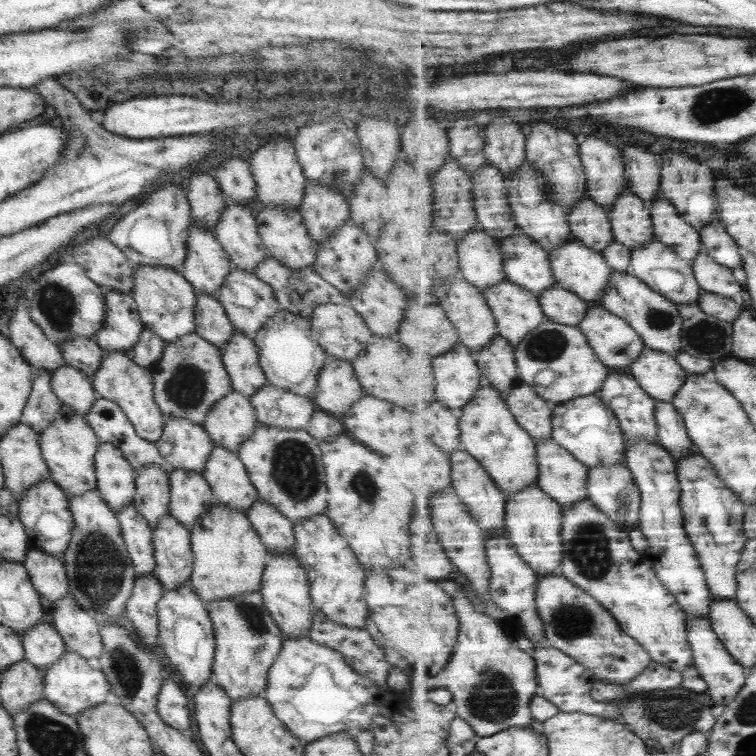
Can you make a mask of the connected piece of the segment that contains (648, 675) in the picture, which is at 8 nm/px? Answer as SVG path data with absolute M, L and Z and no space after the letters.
M652 660L652 664L632 683L627 684L627 694L646 694L669 688L683 686L684 674L679 670L672 670L666 665Z

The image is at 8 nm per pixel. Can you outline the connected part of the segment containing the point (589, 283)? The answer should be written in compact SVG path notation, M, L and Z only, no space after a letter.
M573 236L562 248L551 253L551 261L556 280L564 288L578 293L591 304L603 303L614 271L604 253L586 246L583 240Z

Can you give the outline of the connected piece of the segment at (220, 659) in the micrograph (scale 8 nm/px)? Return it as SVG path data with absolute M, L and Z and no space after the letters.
M251 590L246 595L205 605L213 624L216 645L210 681L225 690L233 701L265 690L268 671L281 652L282 631L263 604L260 591Z

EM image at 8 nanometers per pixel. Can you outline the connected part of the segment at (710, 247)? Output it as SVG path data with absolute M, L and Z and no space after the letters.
M719 216L710 226L701 230L705 250L716 259L716 262L728 268L738 268L745 266L745 260L741 253L741 245L728 232L724 222Z

